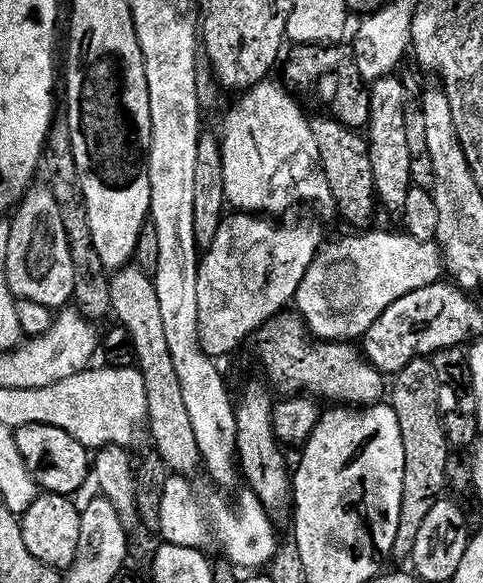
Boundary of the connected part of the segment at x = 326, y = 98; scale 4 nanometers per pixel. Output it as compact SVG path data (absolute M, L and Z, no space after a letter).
M298 44L293 49L286 62L285 85L303 103L323 106L329 117L349 130L365 131L370 124L370 92L368 83L360 76L360 68L356 68L353 49L346 44Z

